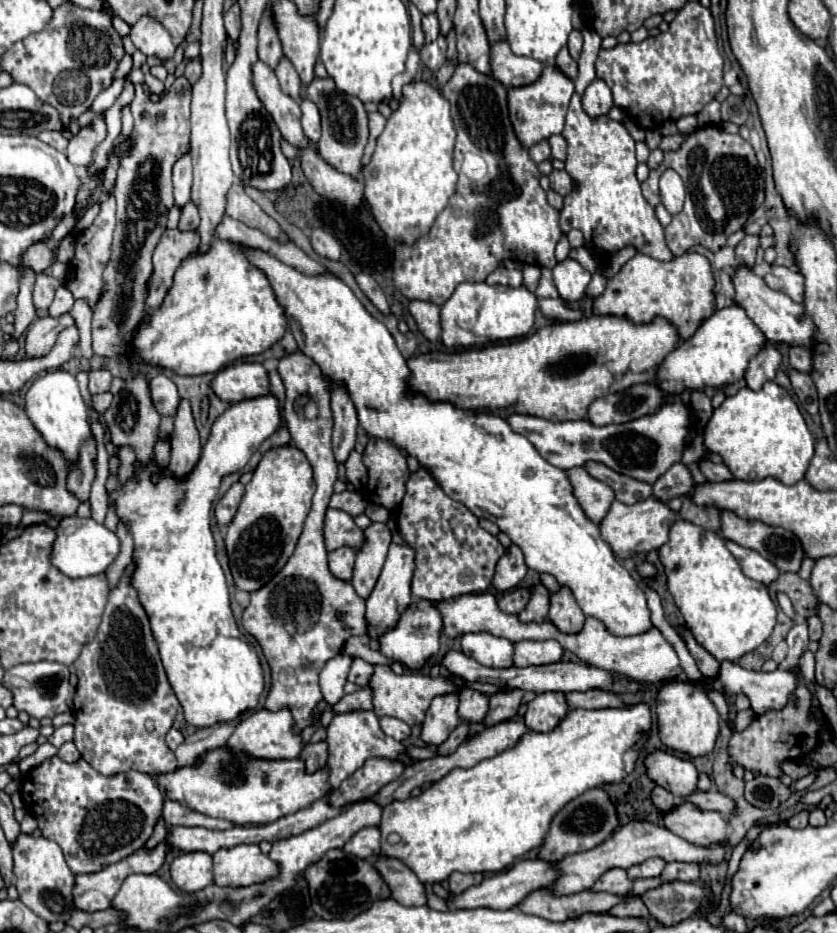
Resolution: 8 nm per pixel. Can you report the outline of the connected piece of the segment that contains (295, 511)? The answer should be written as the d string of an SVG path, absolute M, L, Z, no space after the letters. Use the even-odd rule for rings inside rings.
M272 447L260 459L252 481L240 501L238 513L226 531L226 549L236 587L242 591L256 591L270 581L272 575L284 567L288 555L296 547L304 519L310 511L314 495L312 467L298 447Z

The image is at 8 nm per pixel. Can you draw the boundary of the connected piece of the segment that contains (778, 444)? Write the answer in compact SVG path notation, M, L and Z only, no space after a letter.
M768 381L760 391L740 389L714 409L704 427L704 447L706 451L718 453L730 473L740 481L774 477L784 485L796 485L804 479L814 455L814 437L788 391Z

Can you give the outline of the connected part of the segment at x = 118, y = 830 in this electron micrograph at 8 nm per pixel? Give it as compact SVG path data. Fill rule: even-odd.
M58 755L30 769L20 781L20 793L24 805L28 805L26 811L38 819L38 827L42 835L56 841L62 847L66 863L74 875L102 871L108 865L118 863L128 855L136 853L138 849L142 849L148 837L152 835L164 805L162 791L158 789L154 779L146 773L128 771L116 775L102 775L84 759L78 759L76 763L66 763Z

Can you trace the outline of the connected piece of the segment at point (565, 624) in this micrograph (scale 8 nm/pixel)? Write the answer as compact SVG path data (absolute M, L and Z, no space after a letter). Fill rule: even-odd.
M560 587L550 595L548 619L552 619L552 623L556 623L560 631L580 631L580 627L584 625L584 613L568 587Z

